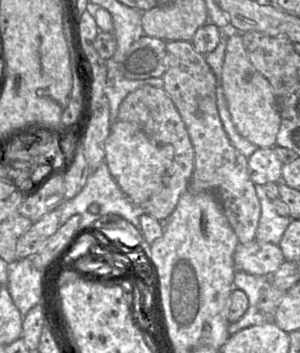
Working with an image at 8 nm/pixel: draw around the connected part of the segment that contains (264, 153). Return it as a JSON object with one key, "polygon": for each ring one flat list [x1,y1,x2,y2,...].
{"polygon":[[258,148,248,158,249,175,255,185,278,183,281,180,282,166,273,148]]}

